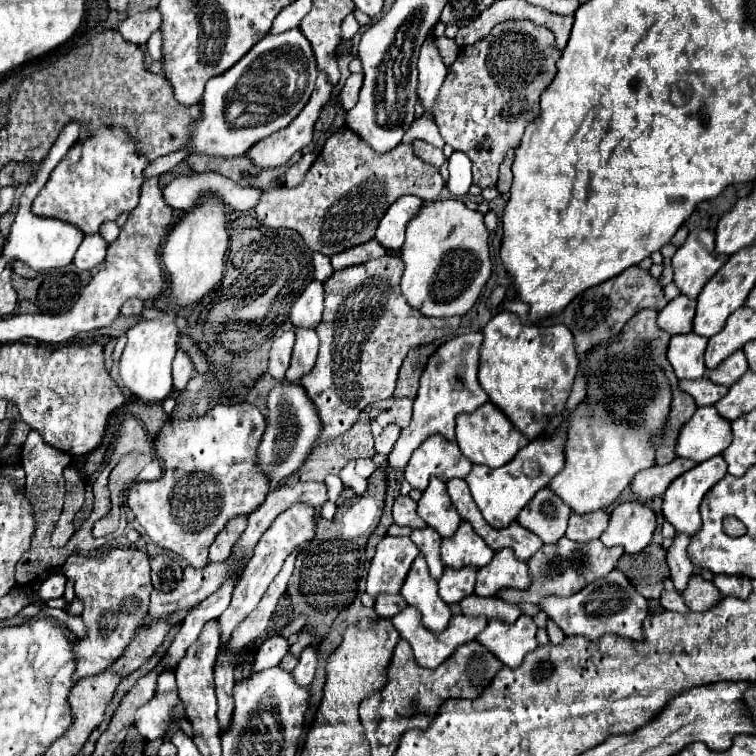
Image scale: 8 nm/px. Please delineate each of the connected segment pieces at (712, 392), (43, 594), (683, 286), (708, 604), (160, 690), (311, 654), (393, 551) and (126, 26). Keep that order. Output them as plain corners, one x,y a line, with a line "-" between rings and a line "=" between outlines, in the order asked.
706,376
700,378
700,380
680,380
680,390
684,390
686,394
690,394
696,402
696,406
712,406
714,402
718,402
726,392
728,388
726,386
718,386
718,384
712,384
=
52,572
50,576
46,576
46,580
40,584
40,590
32,594
32,598
38,598
38,600
50,600
50,598
57,599
64,594
64,584
66,584
66,578
62,572
=
692,230
672,258
674,284
688,298
696,298
706,284
706,280
722,268
728,256
714,254
714,232
712,230
=
696,574
690,578
686,590
682,592
682,600
686,600
686,606
694,612
704,612
712,608
720,598
722,594
718,594
718,588
=
174,670
160,674
154,698
138,708
134,726
144,740
164,738
174,726
174,710
180,704
180,694
176,690
=
304,648
298,660
298,666
292,670
294,680
298,682
298,686
310,686
314,672
316,672
316,648
=
384,536
378,542
376,554
370,562
366,592
372,596
378,596
382,592
398,594
416,556
418,548
410,538
=
152,8
152,10
128,16
124,22
118,24
118,32
128,42
144,46
150,34
160,30
160,24
162,24
162,14
158,14
158,8

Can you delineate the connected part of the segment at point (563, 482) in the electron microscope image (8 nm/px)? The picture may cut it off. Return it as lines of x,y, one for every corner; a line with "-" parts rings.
658,374
658,394
654,402
644,410
646,426
624,426
614,424
606,408
582,406
572,412
568,418
568,440
566,440
566,466
560,474
554,476
550,488
578,514
588,514
610,506
620,492
630,484
636,472
650,468
654,464
654,448
650,436
662,428
662,422
668,416
670,406
670,386
662,374

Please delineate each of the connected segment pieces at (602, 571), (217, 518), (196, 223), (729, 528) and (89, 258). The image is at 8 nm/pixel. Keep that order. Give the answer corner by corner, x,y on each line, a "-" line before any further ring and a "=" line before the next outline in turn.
560,538
556,544
544,544
534,558
530,558
528,564
528,572
532,578
532,586
528,586
526,590
502,590
502,594
496,594
498,600
506,602
506,604
542,604
542,598
566,598
566,596
574,596
578,590
582,590
582,586
588,586
590,582
606,576
618,562
618,558
624,554
624,550
620,546
604,546
600,540
592,540
588,544
576,544
568,538
=
242,402
242,404
230,404
230,406
214,406
210,412
206,412
204,416
200,418
190,418
190,420
168,420
162,430
158,432
156,440
154,440
154,448
156,448
156,454
162,462
162,478
156,480
156,482
150,482
150,484
132,484
132,488
128,490
128,506
132,508
138,524
146,530
146,534
152,538
152,542
162,548
162,550
168,550
168,552
174,552
178,556
182,556
188,566
196,568
196,570
202,570
208,566
208,548
212,546
216,534
226,526
226,522
234,516
240,516
240,514
250,514
254,512
266,498
270,486
268,486
268,480
264,474
258,474
254,468
256,468
256,448
258,448
258,442
264,434
264,428
266,428
266,418
260,414
260,410
248,402
=
202,198
198,208
184,214
182,220
174,226
162,250
162,262
172,282
170,302
174,306
196,304
206,292
220,286
228,246
230,246
230,236
226,228
224,204
218,198
=
730,516
730,518
724,518
724,532
728,536
742,536
746,528
742,528
742,524
734,516
=
100,234
84,236
84,240
74,256
74,264
80,270
94,270
96,266
100,266
104,262
106,248
108,248
108,242

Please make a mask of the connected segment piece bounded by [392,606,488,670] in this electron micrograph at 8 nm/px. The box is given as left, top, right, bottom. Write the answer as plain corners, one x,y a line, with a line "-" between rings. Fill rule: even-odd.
408,606
406,610
398,612
396,618
392,620
392,624
394,624
394,628
398,630
400,638
404,638
404,640
410,642
416,664
422,666
422,668
430,668
430,670
438,668
460,644
466,644
466,642
474,640
474,638
484,630
486,622
488,622
486,618
474,618
474,616
464,616
464,614
460,614
460,616
452,616
452,618
450,618
446,630
442,630
440,634
432,634
432,632
428,632
428,630
422,626
422,622
420,622
420,612
418,612
414,606

